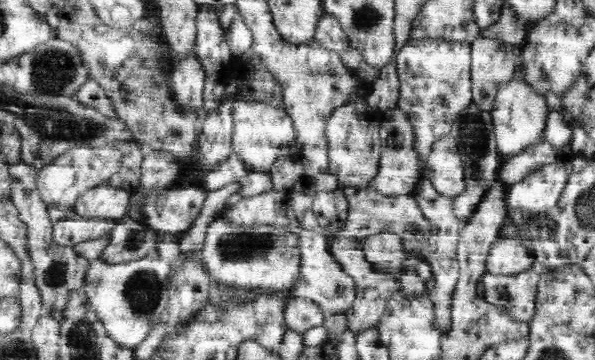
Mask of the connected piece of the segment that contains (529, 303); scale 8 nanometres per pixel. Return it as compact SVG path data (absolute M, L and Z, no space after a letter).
M529 269L513 276L483 274L484 299L515 320L529 323L535 312L540 275Z

